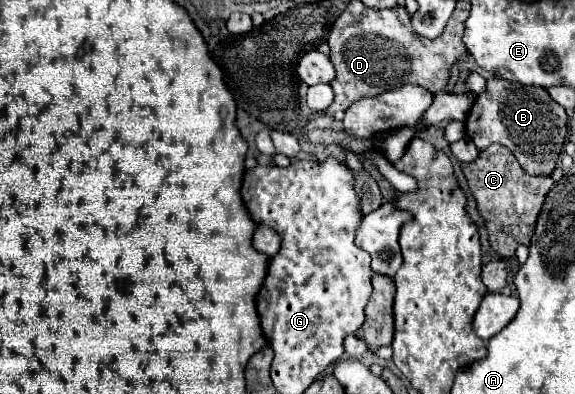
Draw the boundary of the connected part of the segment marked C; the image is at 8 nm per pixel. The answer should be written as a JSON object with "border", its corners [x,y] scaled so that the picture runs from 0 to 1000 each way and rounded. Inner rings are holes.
{"border":[[[864,363],[837,383],[826,409],[802,414],[802,424],[816,459],[816,480],[830,505],[833,541],[847,566],[854,627],[878,657],[896,652],[903,622],[920,622],[937,536],[965,459],[958,449],[927,449],[913,439],[892,388]]]}

